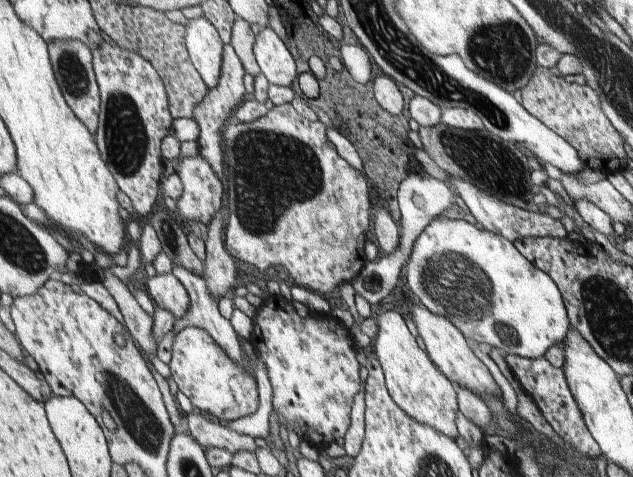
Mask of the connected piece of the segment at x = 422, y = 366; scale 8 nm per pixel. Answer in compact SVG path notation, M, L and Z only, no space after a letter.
M390 310L373 316L378 321L379 327L376 339L372 341L373 354L382 365L386 387L395 404L398 404L398 407L411 418L455 441L461 434L456 423L460 408L453 382L443 372L437 370L438 365L433 364L430 356L427 356L428 352L419 348L415 336L407 328L399 312Z

